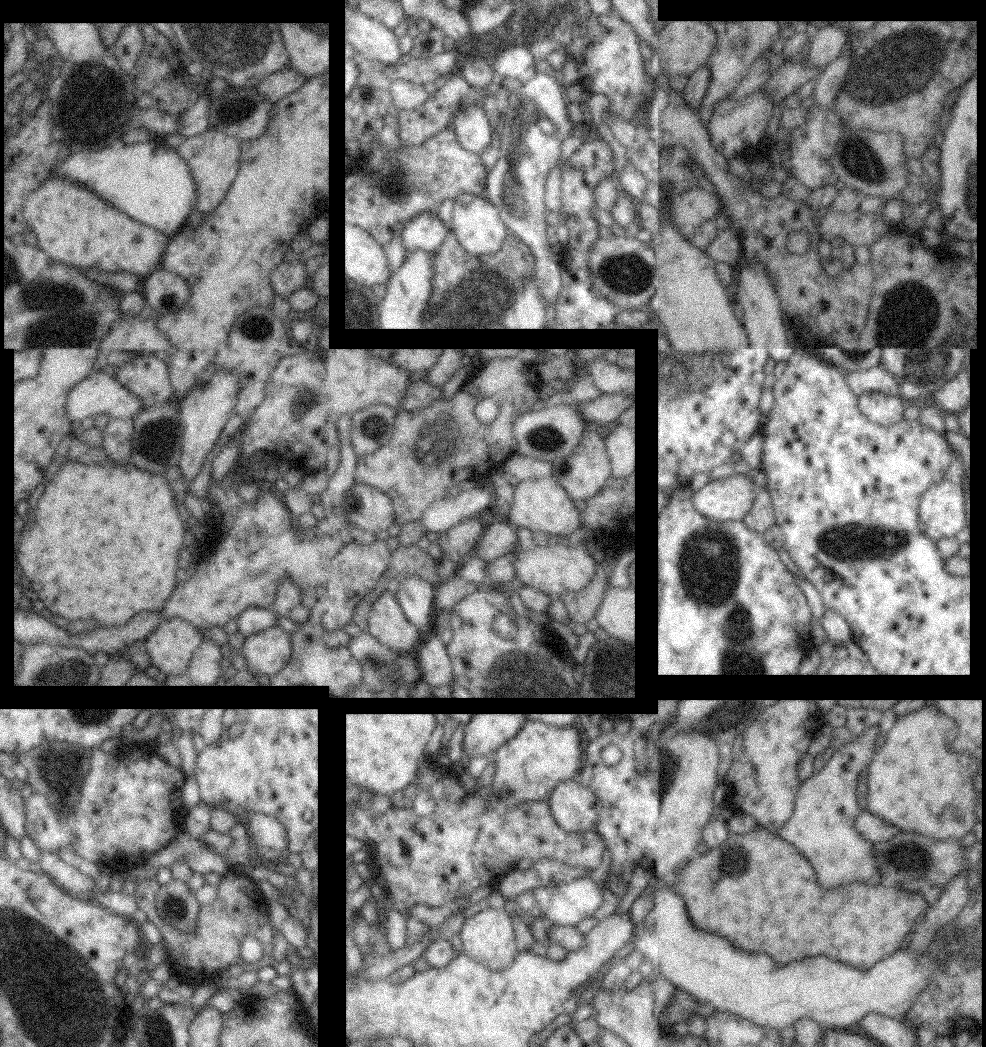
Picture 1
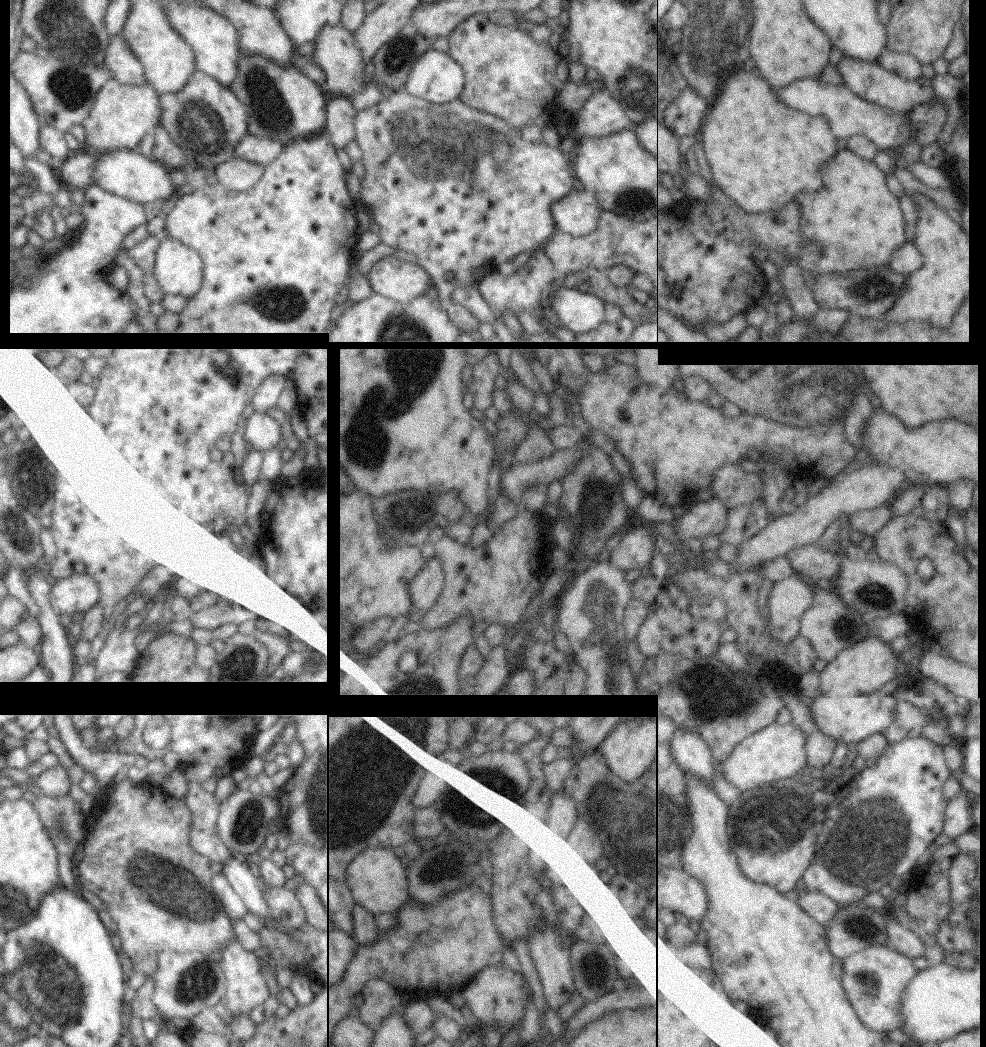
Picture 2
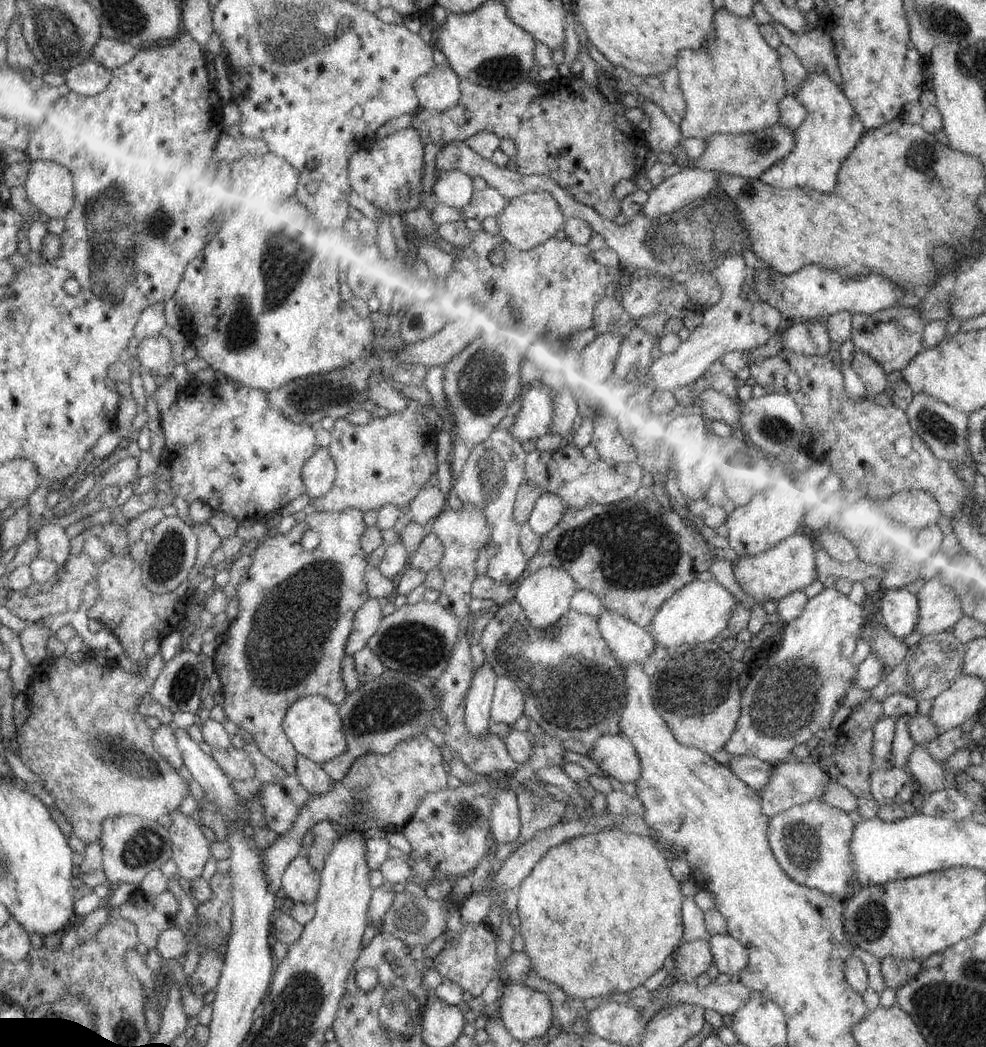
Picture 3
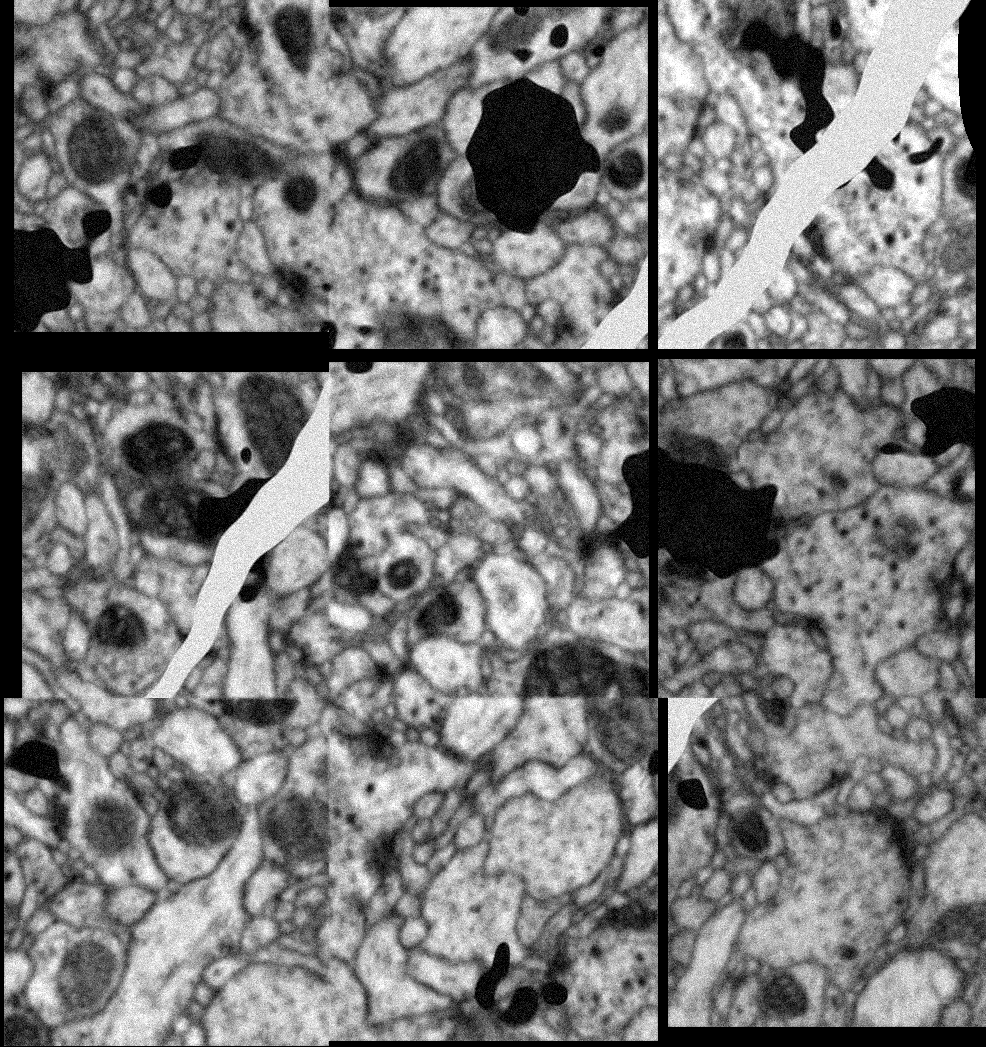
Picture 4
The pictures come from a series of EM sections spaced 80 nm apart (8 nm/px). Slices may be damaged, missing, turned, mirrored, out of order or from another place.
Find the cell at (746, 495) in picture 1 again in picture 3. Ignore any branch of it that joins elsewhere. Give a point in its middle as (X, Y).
(269, 178)

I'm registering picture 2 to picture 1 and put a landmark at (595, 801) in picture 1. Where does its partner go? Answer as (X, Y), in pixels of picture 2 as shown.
(553, 205)

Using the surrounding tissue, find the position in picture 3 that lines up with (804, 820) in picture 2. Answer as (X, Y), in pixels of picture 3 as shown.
(726, 680)

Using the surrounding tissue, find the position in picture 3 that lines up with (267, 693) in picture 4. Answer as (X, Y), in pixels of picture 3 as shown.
(332, 866)

